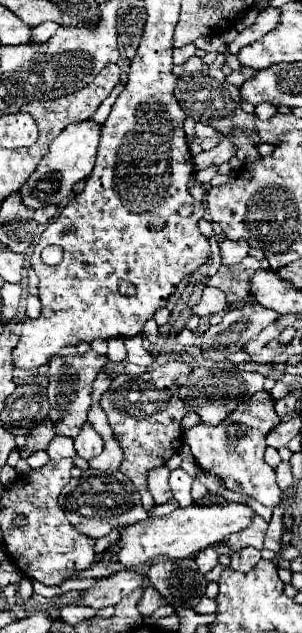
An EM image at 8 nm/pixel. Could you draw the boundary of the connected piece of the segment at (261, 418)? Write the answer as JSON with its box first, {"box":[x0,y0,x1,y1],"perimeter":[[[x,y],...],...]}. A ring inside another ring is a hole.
{"box":[183,391,281,507],"perimeter":[[[259,391],[237,405],[237,409],[223,419],[219,425],[207,425],[197,423],[189,431],[183,433],[183,441],[189,445],[197,465],[223,479],[223,485],[229,491],[247,493],[253,499],[257,499],[263,505],[275,507],[281,501],[281,489],[275,483],[275,471],[269,467],[263,459],[263,453],[267,449],[265,437],[267,433],[279,425],[281,419],[275,413],[275,399],[269,391]]]}

